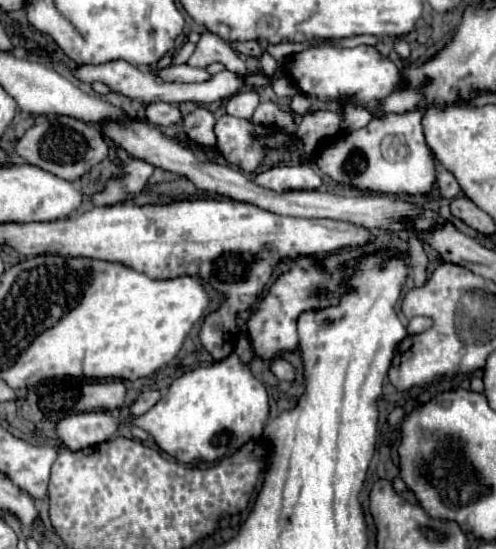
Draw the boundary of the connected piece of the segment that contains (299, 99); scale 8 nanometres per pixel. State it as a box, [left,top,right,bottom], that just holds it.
[292,93,312,115]

